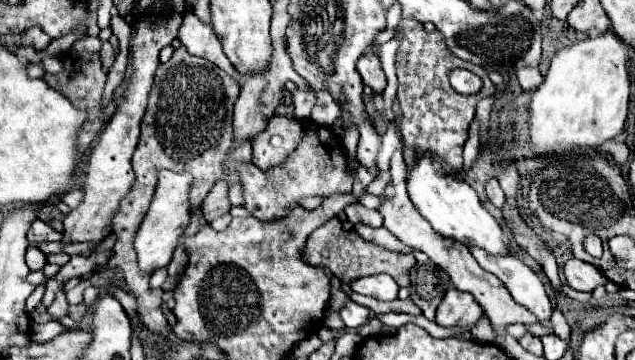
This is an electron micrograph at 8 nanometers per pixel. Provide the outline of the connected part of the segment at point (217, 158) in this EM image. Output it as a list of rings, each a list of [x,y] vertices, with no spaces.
[[[183,45],[175,49],[173,57],[167,63],[161,63],[155,73],[155,83],[149,93],[149,105],[141,121],[139,145],[133,153],[133,171],[137,179],[131,191],[119,203],[119,209],[111,219],[111,227],[117,241],[113,247],[115,257],[109,259],[111,269],[119,267],[125,273],[131,295],[137,301],[139,319],[153,333],[161,333],[161,335],[169,333],[167,319],[163,317],[163,311],[161,311],[163,291],[149,289],[147,285],[149,275],[139,273],[139,267],[135,263],[135,249],[133,249],[135,231],[149,209],[149,203],[157,185],[157,173],[161,169],[193,175],[191,207],[199,207],[205,195],[211,191],[211,187],[217,181],[225,181],[229,185],[231,205],[243,205],[243,187],[237,177],[235,163],[251,161],[251,143],[235,145],[233,141],[233,105],[239,97],[239,89],[241,89],[239,83],[235,83],[229,75],[225,75],[225,71],[211,65],[203,57],[191,55]]]

